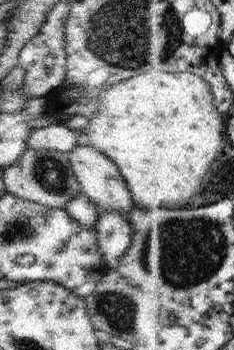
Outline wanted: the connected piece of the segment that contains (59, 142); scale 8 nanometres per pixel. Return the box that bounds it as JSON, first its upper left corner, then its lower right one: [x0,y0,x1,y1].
[27,124,84,152]

